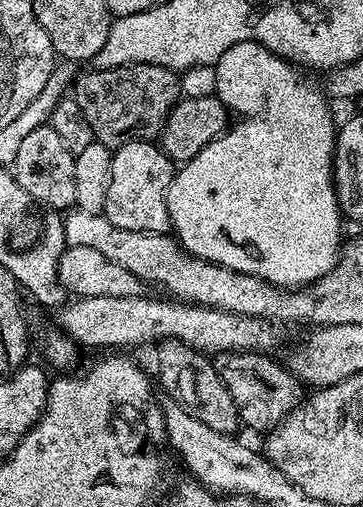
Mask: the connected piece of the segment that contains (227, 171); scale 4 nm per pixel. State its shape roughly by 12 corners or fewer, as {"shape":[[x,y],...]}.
{"shape":[[258,41],[215,96],[284,137],[216,137],[173,172],[174,236],[282,289],[335,267],[337,122]]}

